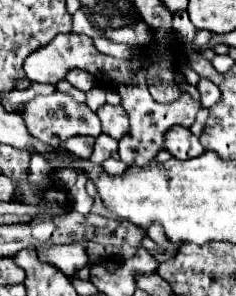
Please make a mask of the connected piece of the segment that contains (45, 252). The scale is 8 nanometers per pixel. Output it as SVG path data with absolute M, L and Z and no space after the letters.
M65 244L65 246L37 246L37 256L57 266L63 274L73 276L77 270L89 264L87 250L83 244Z

